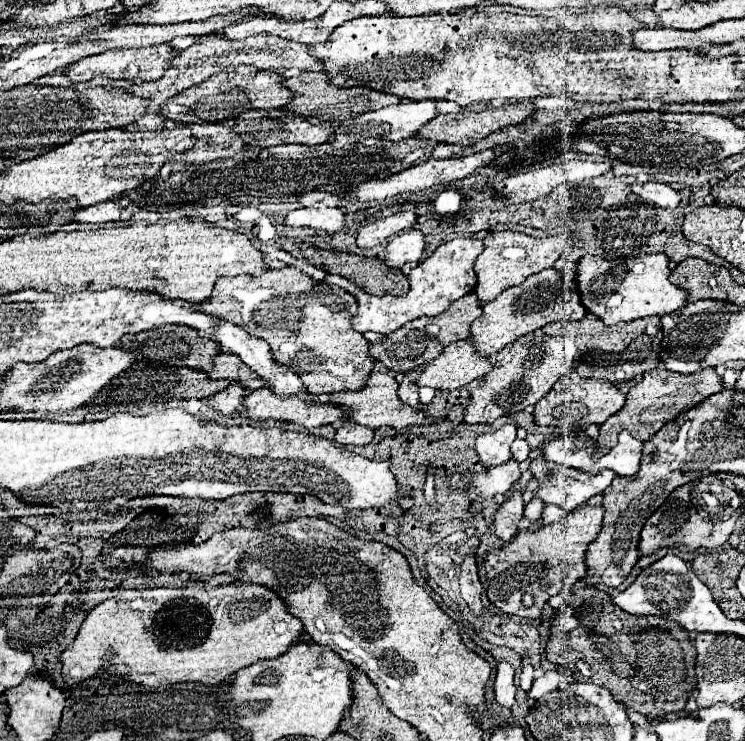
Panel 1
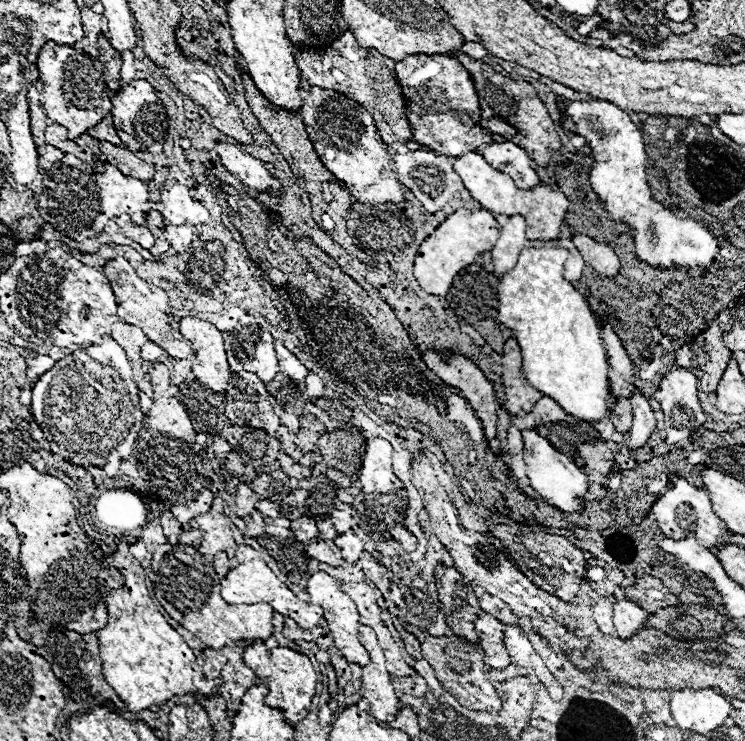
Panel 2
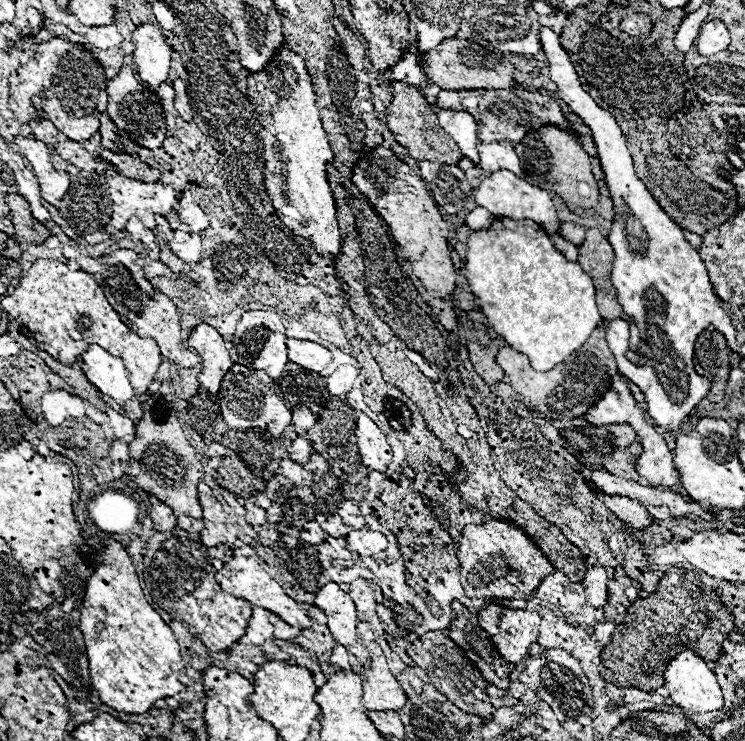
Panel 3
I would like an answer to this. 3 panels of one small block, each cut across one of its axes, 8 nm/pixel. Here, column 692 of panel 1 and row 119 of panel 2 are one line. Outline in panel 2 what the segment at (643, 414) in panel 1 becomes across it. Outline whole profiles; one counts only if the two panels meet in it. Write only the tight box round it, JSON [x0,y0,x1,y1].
[294,30,412,144]

